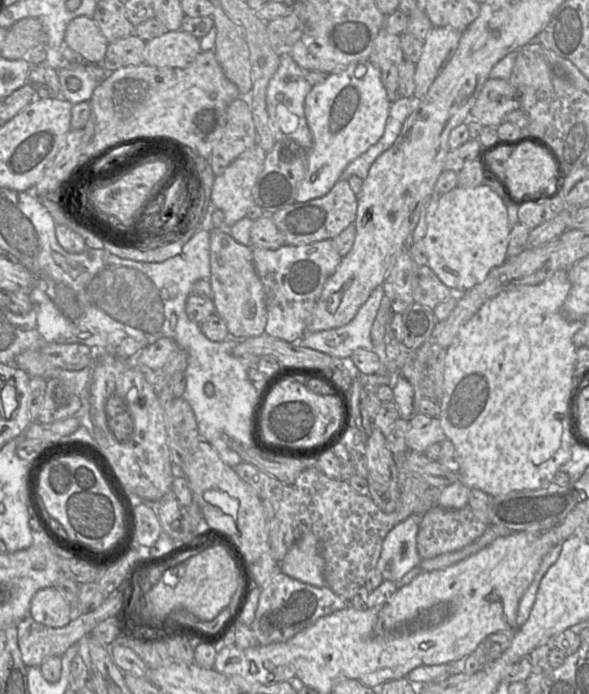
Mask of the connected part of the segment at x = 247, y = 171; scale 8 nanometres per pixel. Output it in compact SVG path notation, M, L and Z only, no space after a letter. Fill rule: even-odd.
M257 143L239 155L221 174L215 177L212 202L224 213L227 226L244 218L254 203L254 186L264 167L267 152Z

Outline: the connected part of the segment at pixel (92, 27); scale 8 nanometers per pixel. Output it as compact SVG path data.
M87 16L70 21L64 35L64 44L88 63L101 64L108 43L95 20Z

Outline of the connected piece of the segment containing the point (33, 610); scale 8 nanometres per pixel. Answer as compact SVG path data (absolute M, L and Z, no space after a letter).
M47 587L32 597L29 615L47 627L60 628L70 622L70 606L57 589Z

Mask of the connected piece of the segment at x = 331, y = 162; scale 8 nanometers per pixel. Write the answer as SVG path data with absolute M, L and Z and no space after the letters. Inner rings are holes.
M369 60L353 62L330 73L323 83L312 86L305 97L305 117L313 144L308 151L305 178L295 196L296 203L325 196L341 179L348 164L378 142L384 134L390 106L380 71Z

